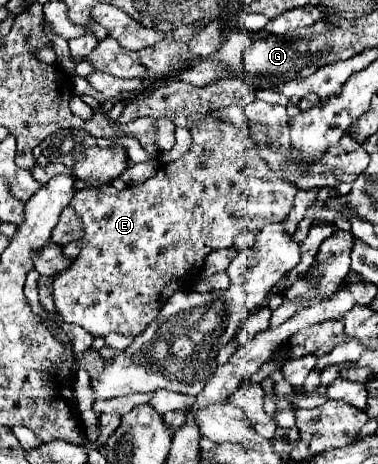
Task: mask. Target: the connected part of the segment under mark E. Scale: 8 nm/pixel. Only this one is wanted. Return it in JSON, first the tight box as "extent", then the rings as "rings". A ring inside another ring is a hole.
{"extent":[53,117,297,337],"rings":[[[205,117],[203,121],[199,121],[195,127],[191,127],[191,135],[193,135],[193,145],[191,145],[191,151],[185,153],[181,159],[173,161],[173,163],[167,163],[163,167],[159,167],[159,171],[147,179],[145,183],[141,185],[129,185],[127,189],[123,191],[117,191],[117,189],[109,189],[109,187],[103,187],[103,191],[91,191],[91,189],[85,189],[85,191],[77,191],[73,195],[73,201],[71,201],[71,207],[75,209],[75,213],[81,217],[83,221],[83,227],[85,227],[85,235],[83,235],[83,241],[87,243],[83,247],[83,251],[73,259],[73,265],[59,273],[55,277],[55,283],[53,283],[53,289],[55,289],[55,307],[61,311],[63,315],[63,321],[67,323],[77,323],[81,325],[85,331],[89,331],[91,335],[95,337],[105,337],[107,333],[115,331],[115,333],[123,333],[123,335],[133,335],[137,337],[139,333],[145,331],[145,327],[157,317],[159,309],[163,307],[163,303],[175,293],[181,289],[181,283],[175,283],[179,281],[181,277],[191,277],[191,275],[197,275],[205,263],[205,257],[215,251],[215,249],[225,249],[225,247],[231,247],[233,241],[235,241],[235,235],[237,235],[237,225],[245,227],[245,229],[251,229],[251,231],[259,231],[263,229],[265,225],[271,225],[271,223],[279,223],[283,221],[283,217],[289,213],[289,209],[293,207],[293,197],[297,193],[297,187],[291,187],[287,183],[281,181],[279,173],[271,171],[263,159],[259,157],[255,145],[251,143],[249,135],[245,133],[245,129],[237,129],[229,123],[221,123],[213,117]]]}

